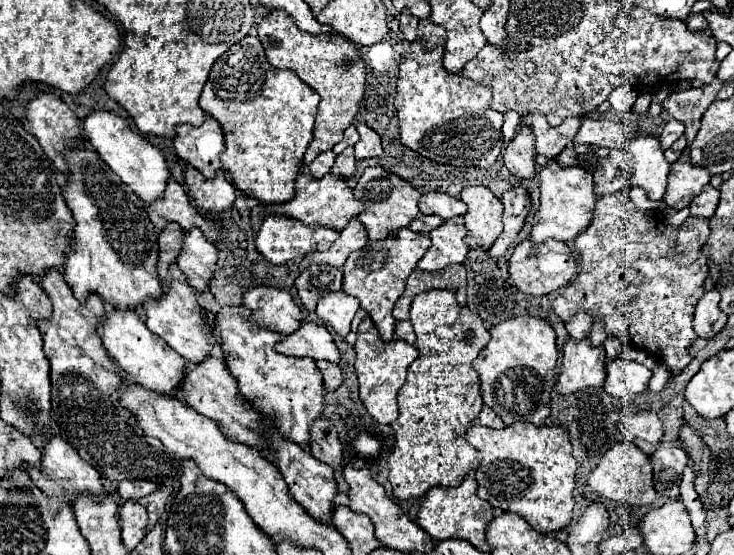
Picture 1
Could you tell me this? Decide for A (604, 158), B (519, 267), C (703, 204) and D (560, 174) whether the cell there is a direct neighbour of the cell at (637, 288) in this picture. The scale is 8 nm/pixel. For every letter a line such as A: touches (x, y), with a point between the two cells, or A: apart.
A: touches (609, 194)
B: touches (574, 274)
C: touches (699, 216)
D: touches (590, 220)

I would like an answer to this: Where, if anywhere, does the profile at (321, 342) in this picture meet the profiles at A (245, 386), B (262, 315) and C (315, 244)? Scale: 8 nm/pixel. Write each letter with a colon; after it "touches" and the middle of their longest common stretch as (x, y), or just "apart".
A: touches (290, 355)
B: touches (295, 329)
C: apart

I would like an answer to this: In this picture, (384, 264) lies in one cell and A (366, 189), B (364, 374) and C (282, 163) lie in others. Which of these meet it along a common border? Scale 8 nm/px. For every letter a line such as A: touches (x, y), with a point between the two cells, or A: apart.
A: touches (387, 235)
B: touches (378, 331)
C: apart

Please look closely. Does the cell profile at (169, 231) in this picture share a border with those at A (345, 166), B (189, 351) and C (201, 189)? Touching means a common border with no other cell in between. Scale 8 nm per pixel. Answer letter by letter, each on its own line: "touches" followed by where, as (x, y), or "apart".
A: apart
B: touches (169, 278)
C: apart

